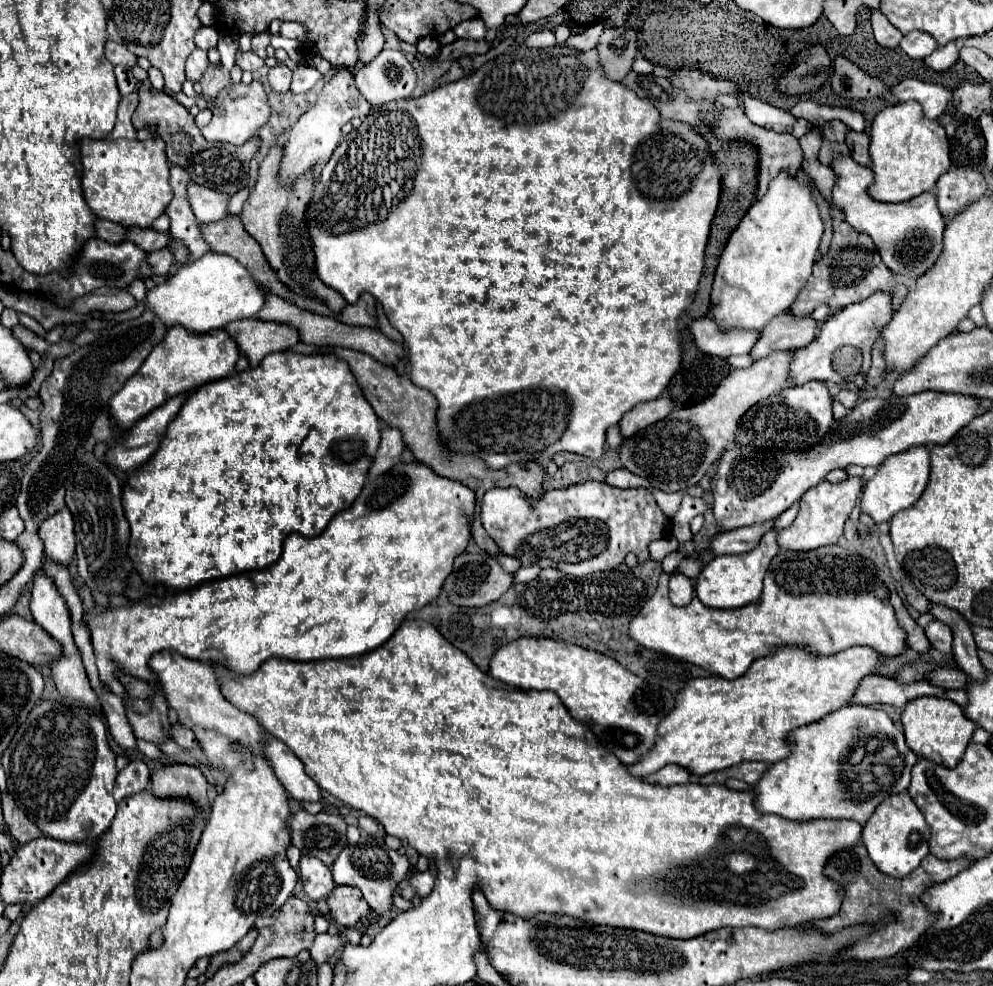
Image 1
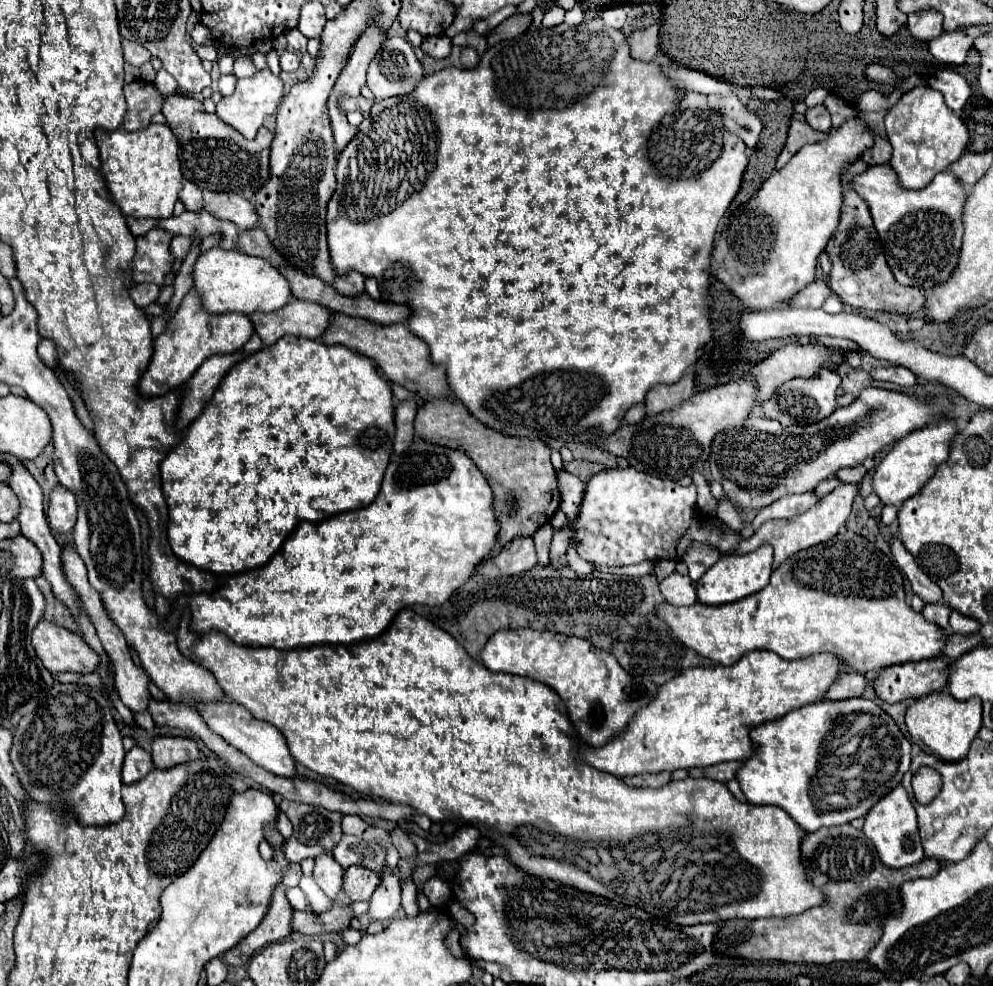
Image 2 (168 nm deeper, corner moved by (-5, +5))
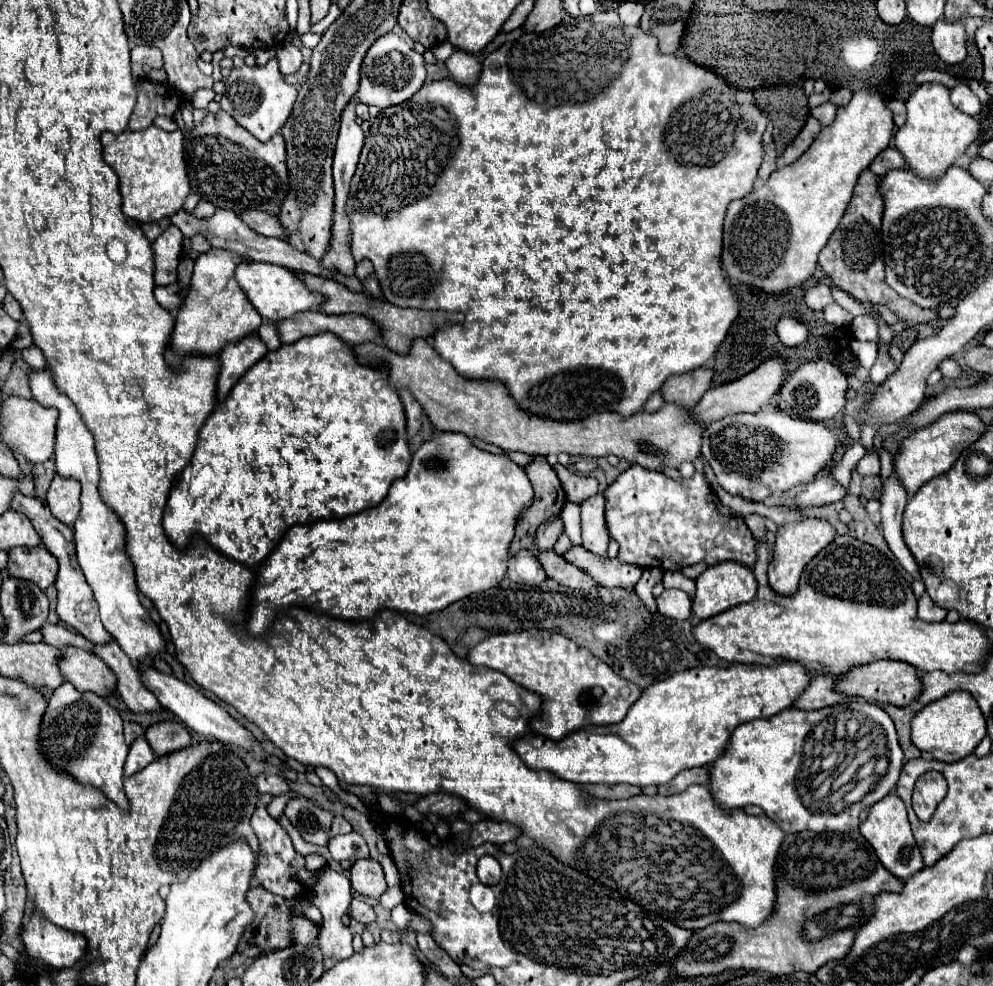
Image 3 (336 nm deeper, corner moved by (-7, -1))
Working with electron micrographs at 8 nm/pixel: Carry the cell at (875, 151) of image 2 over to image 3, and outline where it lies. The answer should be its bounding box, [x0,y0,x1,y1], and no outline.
[870,147,906,177]

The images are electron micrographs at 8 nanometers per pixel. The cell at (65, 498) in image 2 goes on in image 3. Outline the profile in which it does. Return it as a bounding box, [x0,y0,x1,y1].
[46,475,80,527]

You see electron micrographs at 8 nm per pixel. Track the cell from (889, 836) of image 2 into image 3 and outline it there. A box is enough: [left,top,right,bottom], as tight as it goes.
[860,793,924,879]

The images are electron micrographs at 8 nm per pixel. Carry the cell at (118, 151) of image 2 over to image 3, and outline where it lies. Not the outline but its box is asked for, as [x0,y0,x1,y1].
[104,127,190,223]

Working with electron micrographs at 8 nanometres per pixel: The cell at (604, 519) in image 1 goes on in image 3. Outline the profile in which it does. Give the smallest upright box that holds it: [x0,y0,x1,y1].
[604,465,756,571]

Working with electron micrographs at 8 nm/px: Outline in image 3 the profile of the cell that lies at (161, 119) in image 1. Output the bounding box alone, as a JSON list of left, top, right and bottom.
[184,113,288,213]

